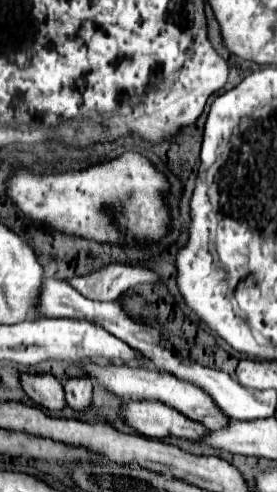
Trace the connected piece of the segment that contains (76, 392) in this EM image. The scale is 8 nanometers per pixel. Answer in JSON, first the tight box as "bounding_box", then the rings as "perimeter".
{"bounding_box":[65,378,91,412],"perimeter":[[[71,378],[65,382],[65,398],[71,410],[89,412],[91,410],[91,380]]]}

